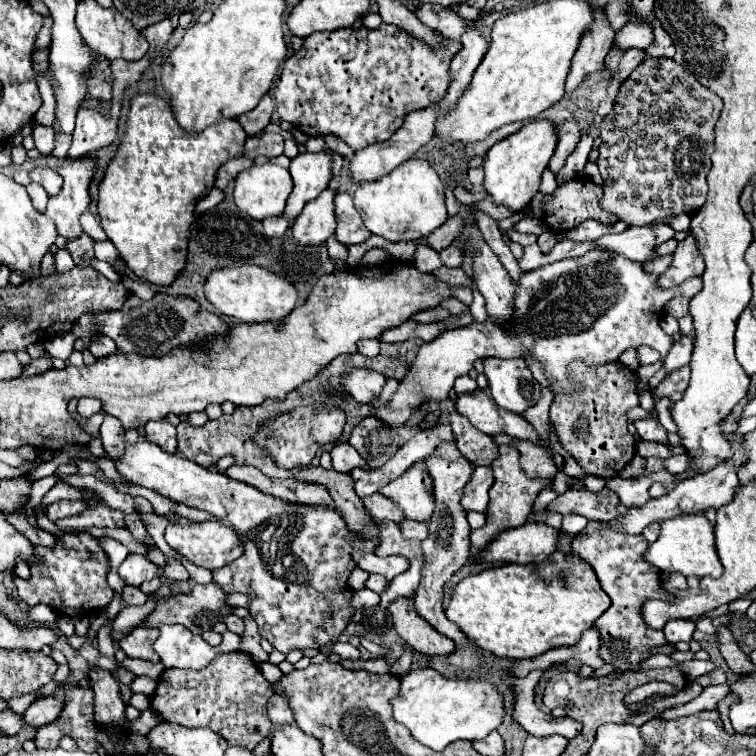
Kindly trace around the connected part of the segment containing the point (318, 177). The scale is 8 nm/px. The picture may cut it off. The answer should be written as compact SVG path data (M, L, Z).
M327 152L319 154L297 154L291 160L289 172L293 176L293 192L285 206L285 218L295 220L303 206L319 196L331 180L331 156Z

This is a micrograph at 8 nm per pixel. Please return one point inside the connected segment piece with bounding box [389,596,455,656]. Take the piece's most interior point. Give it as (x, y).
(412, 628)

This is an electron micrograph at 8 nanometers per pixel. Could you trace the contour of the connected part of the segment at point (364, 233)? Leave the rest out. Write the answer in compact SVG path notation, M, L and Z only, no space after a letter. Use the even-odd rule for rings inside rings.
M341 192L335 196L335 214L337 214L337 230L335 238L343 246L351 244L363 244L371 236L371 232L363 226L363 220L359 212L353 206L353 200L347 192Z

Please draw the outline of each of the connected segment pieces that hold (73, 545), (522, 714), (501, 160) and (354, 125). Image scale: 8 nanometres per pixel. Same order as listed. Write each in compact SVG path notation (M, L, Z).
M65 534L57 540L55 548L37 546L35 552L43 556L45 562L31 566L31 580L21 580L15 576L17 596L27 606L47 604L55 612L63 612L61 616L81 618L91 610L95 612L99 608L105 608L111 602L113 590L107 586L109 560L99 542L89 534Z
M541 670L529 672L525 678L513 678L515 688L515 720L533 736L551 736L561 734L567 740L573 740L581 732L581 724L571 718L553 718L541 712L533 702L533 688L539 682Z
M527 122L519 132L495 144L483 158L485 160L483 186L489 192L489 196L499 204L509 206L513 212L521 212L523 206L527 206L531 198L537 194L541 174L547 168L555 146L557 146L557 130L553 122Z
M381 24L379 28L341 28L335 32L315 32L305 38L299 52L285 60L283 72L279 74L273 94L277 102L277 112L281 120L293 124L293 128L301 130L307 136L339 136L351 150L361 150L369 144L389 140L395 134L409 112L419 108L429 108L447 92L447 68L451 64L451 56L459 52L461 42L455 44L447 40L447 52L435 52L427 48L423 40L415 40L409 32L403 32L397 26Z

